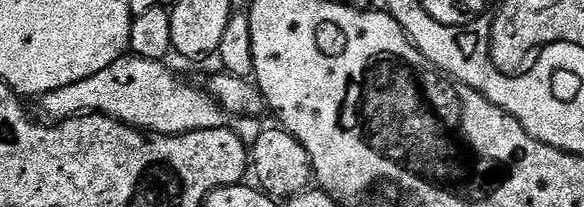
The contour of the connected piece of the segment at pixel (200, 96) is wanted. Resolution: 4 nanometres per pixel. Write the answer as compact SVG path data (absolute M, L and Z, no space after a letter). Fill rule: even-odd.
M121 57L102 73L94 73L66 89L54 89L42 97L44 111L52 121L70 119L81 113L109 115L119 123L128 123L141 131L154 131L157 135L185 135L187 131L205 131L227 127L244 143L256 143L262 130L259 118L229 115L220 104L203 90L187 87L176 75L164 68L163 62L154 59Z

